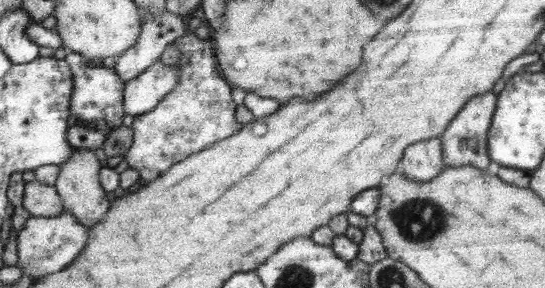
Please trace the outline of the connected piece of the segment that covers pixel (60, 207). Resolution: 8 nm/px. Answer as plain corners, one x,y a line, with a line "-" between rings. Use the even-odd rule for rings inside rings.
37,180
25,183
22,204
33,217
59,217
65,210
62,196
55,186

